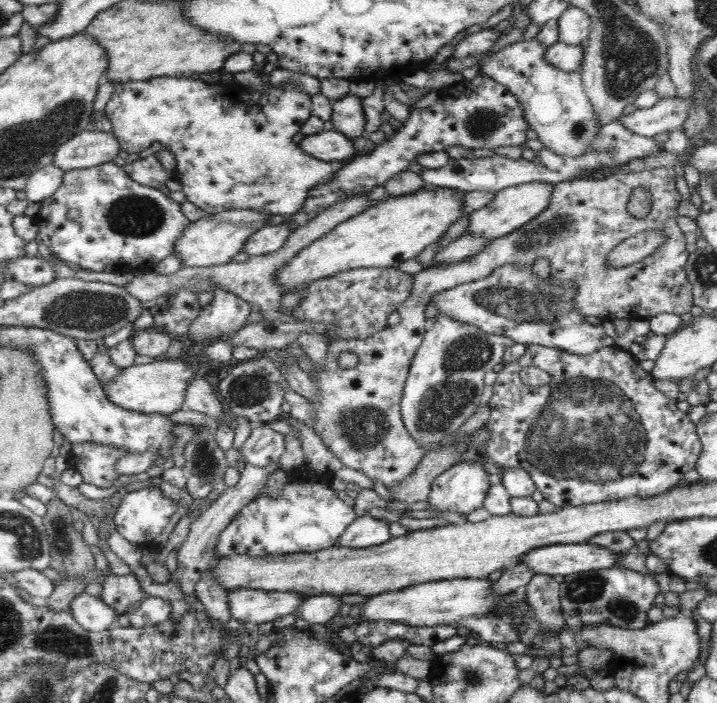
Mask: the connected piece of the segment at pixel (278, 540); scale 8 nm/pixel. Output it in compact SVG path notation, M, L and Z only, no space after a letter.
M280 416L282 418L297 432L295 437L304 452L303 465L287 473L288 482L280 496L258 496L242 508L236 520L230 522L221 536L218 536L215 547L218 557L262 557L325 550L336 546L346 528L358 518L353 507L343 502L330 487L334 473L343 467L342 461L334 456L312 427L294 417Z

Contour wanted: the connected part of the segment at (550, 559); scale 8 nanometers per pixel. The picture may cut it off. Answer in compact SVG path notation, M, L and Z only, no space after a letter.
M552 544L552 546L544 546L540 548L533 548L532 552L528 552L520 564L534 569L536 574L546 574L548 576L562 575L563 577L570 574L577 574L578 572L589 572L590 570L600 570L602 568L612 568L618 566L618 556L622 554L612 553L609 548L602 548L598 545L586 544Z

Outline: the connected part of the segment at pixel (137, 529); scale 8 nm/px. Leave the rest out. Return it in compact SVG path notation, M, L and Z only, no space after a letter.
M137 487L122 498L118 511L114 514L114 527L130 543L144 547L144 542L156 540L162 534L173 514L177 511L177 506L176 502L163 496L160 488Z

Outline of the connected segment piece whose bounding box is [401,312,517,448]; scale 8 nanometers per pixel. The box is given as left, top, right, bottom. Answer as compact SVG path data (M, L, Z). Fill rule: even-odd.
M438 313L437 321L425 332L415 352L404 383L401 398L401 415L410 436L422 447L429 448L453 438L455 432L477 411L484 390L484 375L503 360L507 348L516 341L502 334L488 334L472 324L464 324L445 314Z

